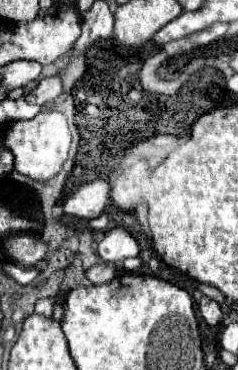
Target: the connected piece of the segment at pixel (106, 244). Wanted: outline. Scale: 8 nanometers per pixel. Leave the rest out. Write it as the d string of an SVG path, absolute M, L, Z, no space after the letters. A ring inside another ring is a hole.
M115 227L101 237L97 245L97 253L105 263L115 263L127 257L137 257L139 245L123 227Z

